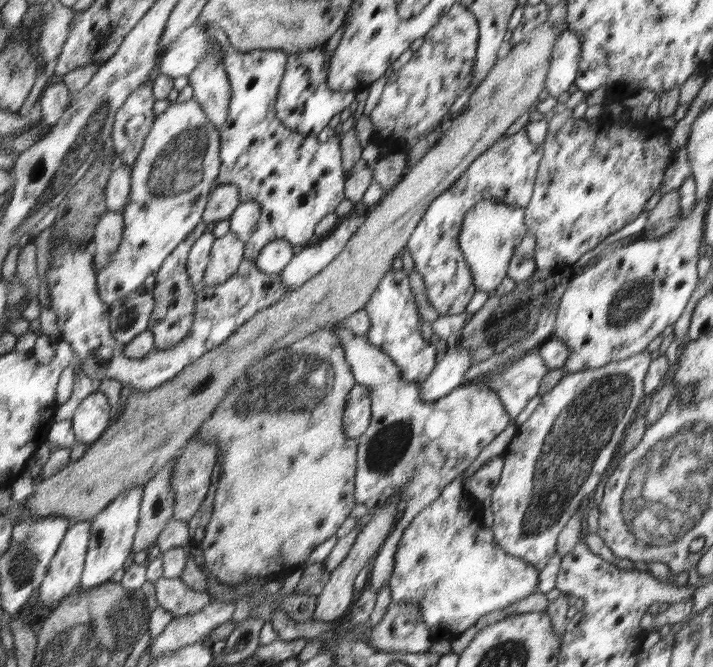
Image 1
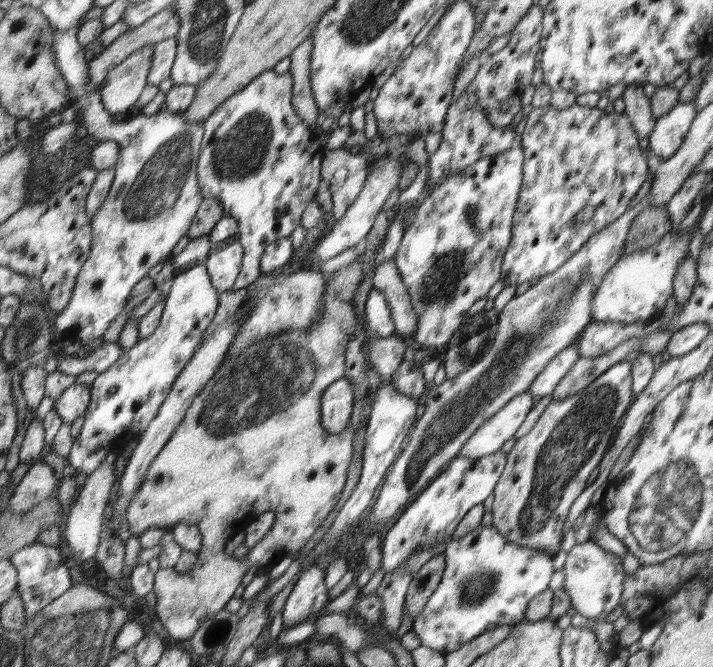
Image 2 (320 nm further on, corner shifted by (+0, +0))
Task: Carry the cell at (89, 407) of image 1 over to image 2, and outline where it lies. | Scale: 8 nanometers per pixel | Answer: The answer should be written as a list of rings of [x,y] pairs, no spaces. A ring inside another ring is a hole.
[[[74,383],[56,399],[54,410],[64,423],[74,422],[83,417],[90,406],[91,385]]]

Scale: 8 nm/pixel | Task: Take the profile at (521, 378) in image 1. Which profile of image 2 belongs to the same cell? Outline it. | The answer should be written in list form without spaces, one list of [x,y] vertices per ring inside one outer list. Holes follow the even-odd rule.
[[[575,345],[562,350],[536,376],[527,390],[532,396],[548,396],[552,394],[556,385],[570,372],[574,363],[579,359],[578,348]]]

